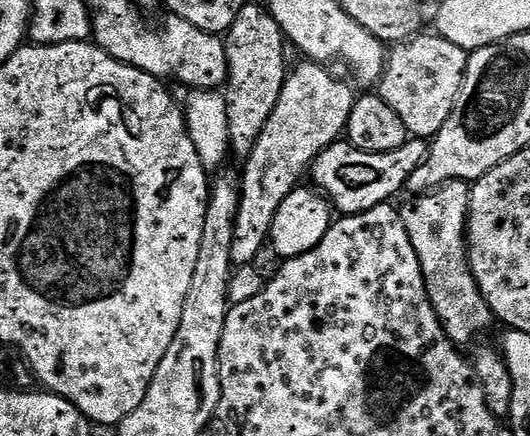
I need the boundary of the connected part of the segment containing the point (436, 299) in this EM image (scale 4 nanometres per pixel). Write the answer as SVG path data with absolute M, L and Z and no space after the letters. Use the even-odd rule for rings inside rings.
M446 180L440 188L426 191L414 204L400 209L407 238L411 238L411 246L415 246L415 254L419 257L419 266L423 266L431 306L435 306L435 314L445 333L458 346L472 345L478 339L477 332L485 332L495 324L493 312L469 268L467 225L470 206L470 185L463 180Z

